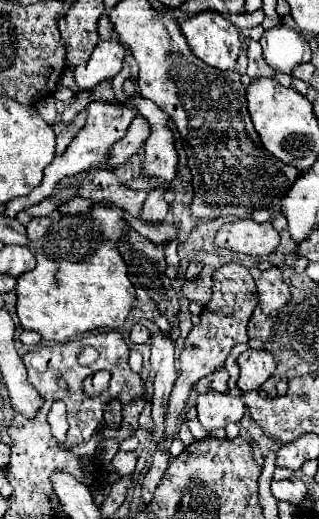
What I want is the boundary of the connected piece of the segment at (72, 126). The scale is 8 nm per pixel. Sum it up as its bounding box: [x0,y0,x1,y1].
[53,114,85,156]

